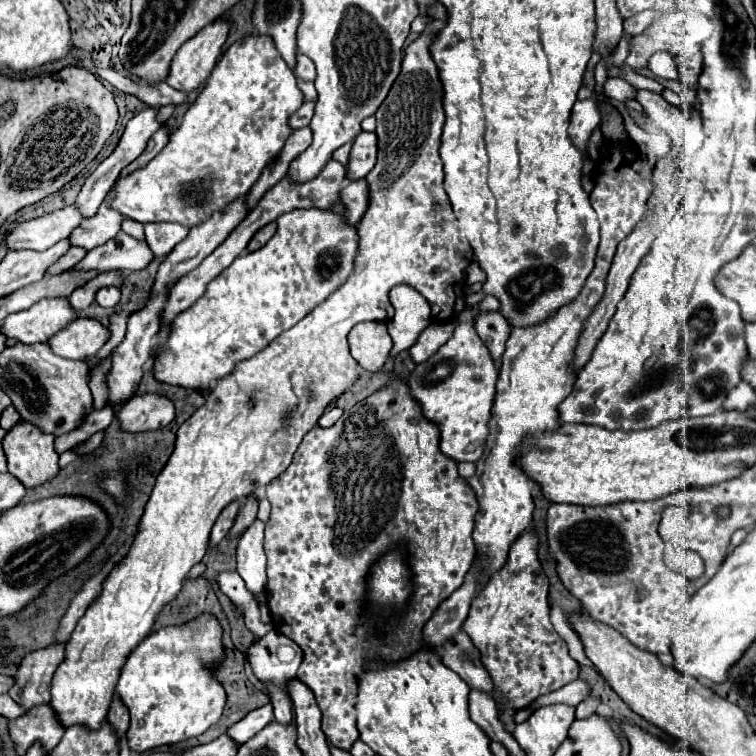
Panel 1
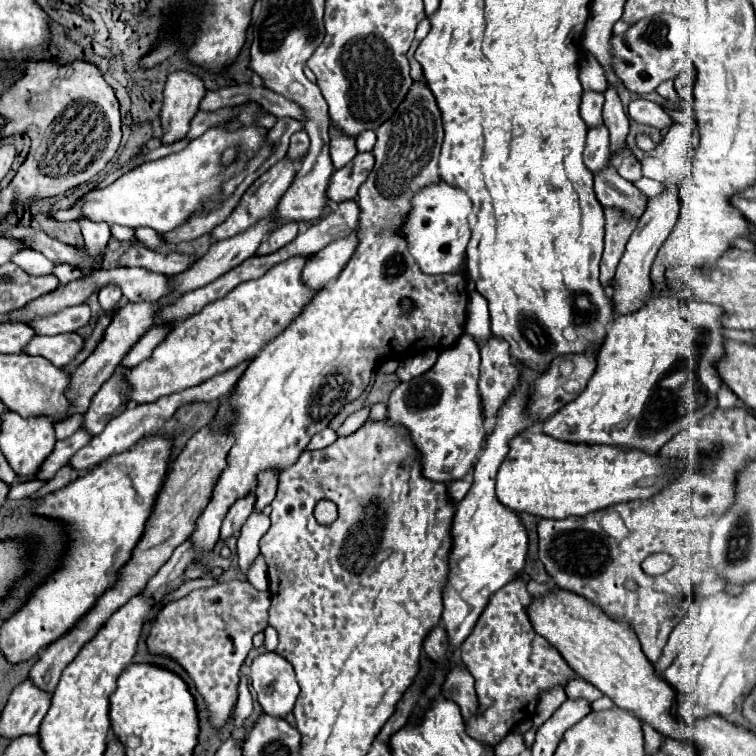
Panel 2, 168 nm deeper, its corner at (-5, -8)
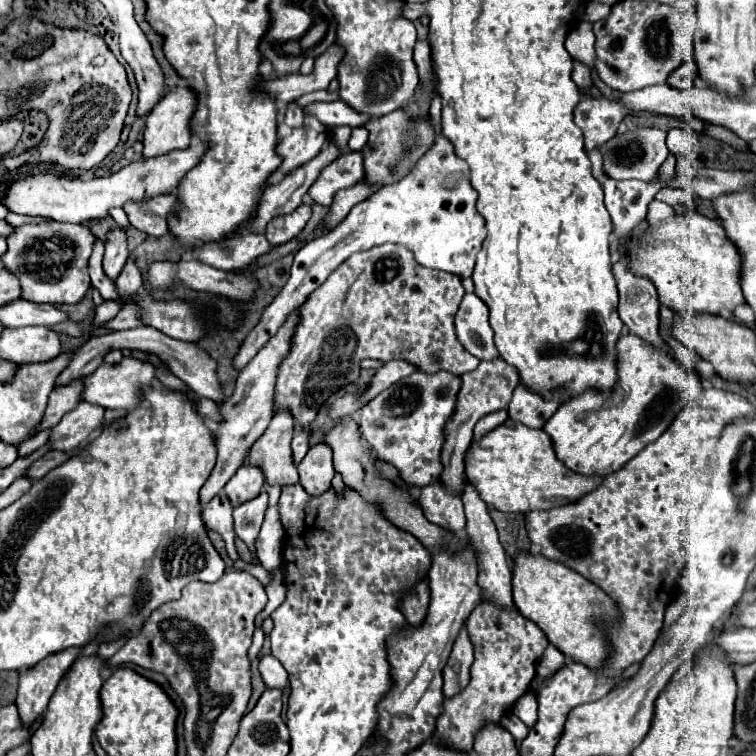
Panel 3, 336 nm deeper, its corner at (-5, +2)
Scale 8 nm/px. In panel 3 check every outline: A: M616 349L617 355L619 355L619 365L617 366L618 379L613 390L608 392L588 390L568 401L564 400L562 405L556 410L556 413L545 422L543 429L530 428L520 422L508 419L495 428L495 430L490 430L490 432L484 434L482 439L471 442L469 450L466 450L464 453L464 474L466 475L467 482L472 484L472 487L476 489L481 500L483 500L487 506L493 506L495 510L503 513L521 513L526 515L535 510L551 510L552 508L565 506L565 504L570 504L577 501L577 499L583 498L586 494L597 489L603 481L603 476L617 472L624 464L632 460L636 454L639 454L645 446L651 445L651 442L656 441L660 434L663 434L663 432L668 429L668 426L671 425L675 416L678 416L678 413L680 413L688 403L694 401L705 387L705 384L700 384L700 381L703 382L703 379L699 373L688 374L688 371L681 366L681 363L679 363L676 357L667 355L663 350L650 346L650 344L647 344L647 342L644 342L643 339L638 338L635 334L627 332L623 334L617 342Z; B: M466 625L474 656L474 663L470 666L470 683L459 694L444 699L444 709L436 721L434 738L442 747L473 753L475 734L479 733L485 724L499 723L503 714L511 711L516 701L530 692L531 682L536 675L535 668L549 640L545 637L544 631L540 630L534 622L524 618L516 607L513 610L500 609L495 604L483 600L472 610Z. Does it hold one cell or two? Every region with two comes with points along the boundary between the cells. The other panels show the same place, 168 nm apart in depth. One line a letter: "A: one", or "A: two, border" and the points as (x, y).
A: two, border (543, 428), (551, 439), (555, 455), (564, 464), (577, 473), (602, 476)
B: one

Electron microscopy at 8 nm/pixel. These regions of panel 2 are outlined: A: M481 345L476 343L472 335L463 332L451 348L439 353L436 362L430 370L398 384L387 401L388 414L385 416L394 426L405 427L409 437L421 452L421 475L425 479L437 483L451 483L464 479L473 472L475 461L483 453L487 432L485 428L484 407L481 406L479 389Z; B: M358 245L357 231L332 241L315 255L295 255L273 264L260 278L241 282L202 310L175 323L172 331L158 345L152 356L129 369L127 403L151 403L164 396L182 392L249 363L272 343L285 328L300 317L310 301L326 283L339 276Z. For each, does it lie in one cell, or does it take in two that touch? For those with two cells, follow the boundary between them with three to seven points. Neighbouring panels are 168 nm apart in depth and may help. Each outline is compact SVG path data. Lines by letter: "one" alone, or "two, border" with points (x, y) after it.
A: one
B: two, border (313, 255), (304, 265), (301, 275), (310, 287), (320, 289)

